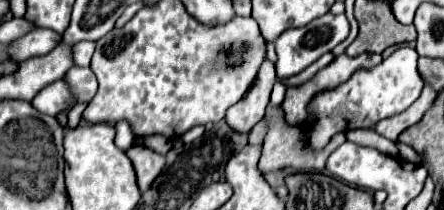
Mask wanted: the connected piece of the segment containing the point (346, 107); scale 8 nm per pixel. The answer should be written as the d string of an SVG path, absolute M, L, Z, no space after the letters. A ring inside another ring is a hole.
M401 45L387 59L383 59L383 63L377 65L375 69L361 69L337 89L319 93L309 105L309 109L313 109L311 111L313 117L309 117L309 121L305 123L311 125L313 129L311 145L315 149L321 149L339 131L373 129L377 121L385 117L393 117L405 111L407 107L411 107L423 89L423 81L417 71L417 57L419 55L413 47Z

